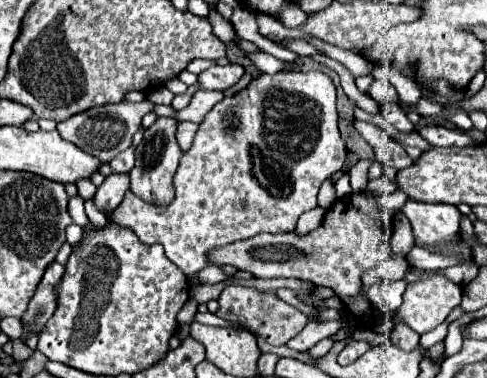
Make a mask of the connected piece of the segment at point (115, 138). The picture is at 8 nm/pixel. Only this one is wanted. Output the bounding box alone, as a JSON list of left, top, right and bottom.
[57,99,155,163]

